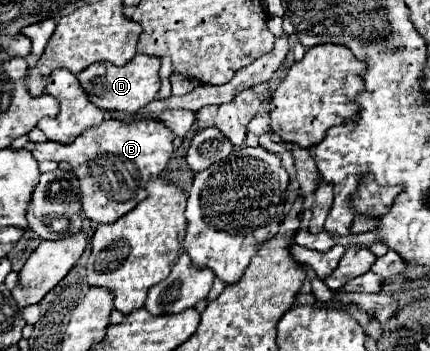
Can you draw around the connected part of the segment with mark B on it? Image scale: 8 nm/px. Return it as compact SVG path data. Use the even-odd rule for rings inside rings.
M109 118L103 124L85 130L71 144L43 142L37 144L33 156L37 162L41 160L65 160L71 170L79 178L81 190L81 206L85 218L97 224L111 224L119 220L123 214L133 210L145 196L145 186L149 180L157 178L171 154L173 154L173 132L163 122L139 120L139 122L123 122Z

